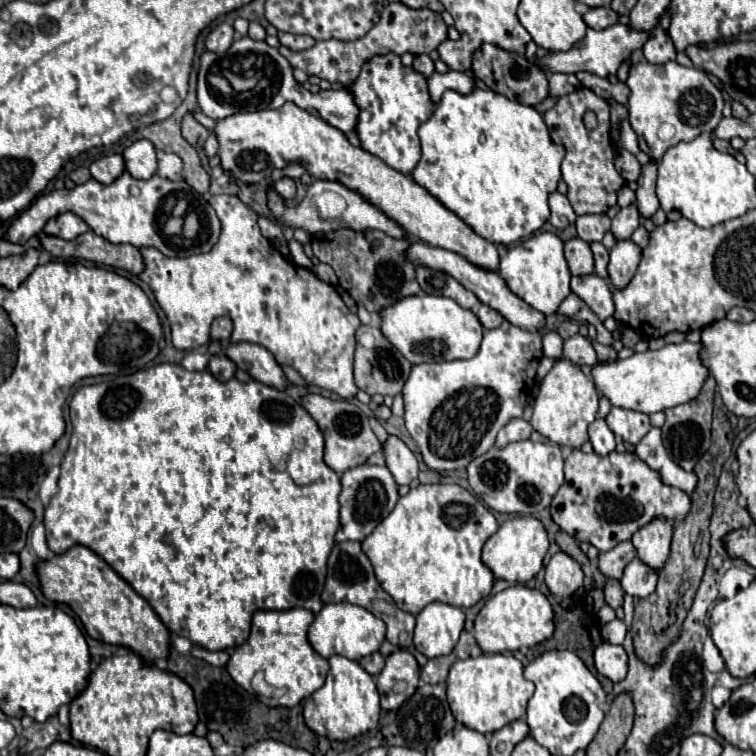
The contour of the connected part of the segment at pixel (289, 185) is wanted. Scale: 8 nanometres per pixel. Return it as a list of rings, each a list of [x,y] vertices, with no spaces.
[[[282,177],[274,183],[274,191],[284,199],[292,199],[296,195],[296,183],[290,177]]]

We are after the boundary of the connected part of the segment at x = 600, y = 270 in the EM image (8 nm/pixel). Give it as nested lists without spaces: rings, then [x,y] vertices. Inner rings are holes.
[[[592,243],[590,247],[592,247],[592,253],[594,255],[596,275],[600,275],[602,278],[608,278],[608,271],[606,271],[606,265],[608,265],[608,249],[602,243]]]

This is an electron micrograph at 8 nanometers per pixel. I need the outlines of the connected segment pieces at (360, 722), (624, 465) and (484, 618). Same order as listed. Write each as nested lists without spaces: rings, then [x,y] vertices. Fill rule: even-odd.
[[[332,655],[328,661],[330,661],[330,671],[326,683],[304,701],[306,725],[316,735],[338,741],[346,741],[374,729],[380,719],[380,695],[372,675],[364,671],[358,661],[346,659],[342,655]]]
[[[574,449],[564,465],[566,481],[560,487],[560,491],[554,495],[554,501],[550,505],[550,513],[554,523],[572,535],[578,541],[588,541],[596,549],[606,551],[612,549],[618,541],[628,541],[642,525],[646,525],[654,517],[664,517],[668,521],[680,521],[686,517],[690,509],[690,497],[682,493],[680,489],[674,489],[670,485],[664,485],[636,453],[610,453],[606,457],[598,457],[596,453],[582,453],[580,449]]]
[[[512,585],[494,597],[490,597],[480,609],[474,621],[474,637],[484,653],[502,653],[516,651],[520,647],[532,647],[554,633],[554,609],[548,597],[526,585]]]

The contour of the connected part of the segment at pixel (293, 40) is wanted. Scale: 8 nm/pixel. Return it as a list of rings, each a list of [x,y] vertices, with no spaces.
[[[278,33],[278,39],[282,45],[294,49],[294,51],[304,51],[304,49],[310,49],[316,41],[310,37],[310,35],[294,35],[294,33]]]

